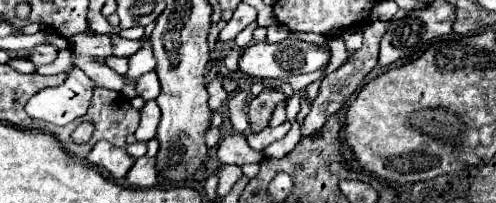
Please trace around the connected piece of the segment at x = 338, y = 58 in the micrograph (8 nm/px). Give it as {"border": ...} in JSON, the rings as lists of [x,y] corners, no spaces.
{"border":[[[330,39],[328,43],[330,43],[332,57],[330,57],[330,63],[328,63],[326,73],[330,73],[332,69],[336,71],[336,69],[338,69],[338,67],[348,59],[348,53],[346,53],[346,49],[344,49],[344,45],[342,45],[342,39]]]}

